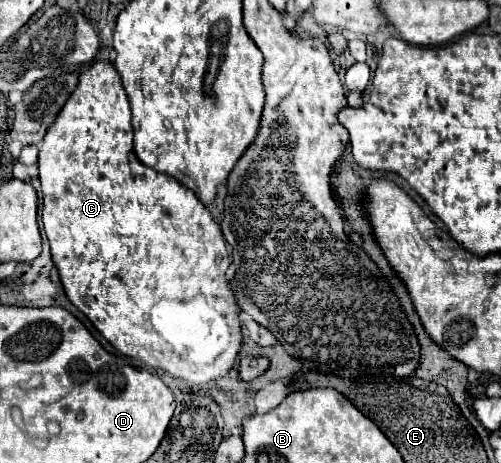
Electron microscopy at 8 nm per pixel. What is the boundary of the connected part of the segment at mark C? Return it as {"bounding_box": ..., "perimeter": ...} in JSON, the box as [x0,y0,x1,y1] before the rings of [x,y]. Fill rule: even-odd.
{"bounding_box":[39,62,241,386],"perimeter":[[[95,62],[85,72],[79,74],[79,84],[75,92],[69,96],[65,106],[61,108],[55,122],[47,128],[45,138],[39,144],[39,180],[43,188],[43,228],[51,244],[51,256],[59,270],[65,294],[69,300],[93,322],[93,326],[125,356],[135,358],[151,368],[163,368],[169,376],[187,380],[191,386],[203,386],[207,380],[225,376],[239,350],[241,350],[241,322],[239,322],[239,306],[233,296],[233,288],[229,288],[229,282],[225,278],[225,272],[229,268],[229,252],[227,244],[223,240],[219,224],[213,220],[209,210],[199,202],[199,198],[193,194],[193,190],[185,188],[181,182],[177,182],[173,176],[165,172],[157,172],[135,156],[133,152],[133,128],[131,128],[131,106],[127,92],[121,84],[121,76],[115,70],[111,62]]]}

